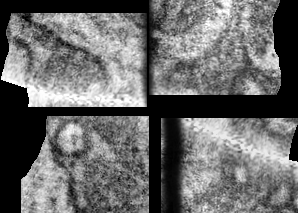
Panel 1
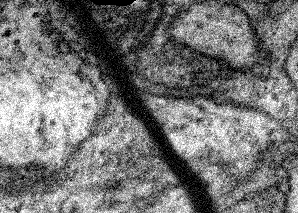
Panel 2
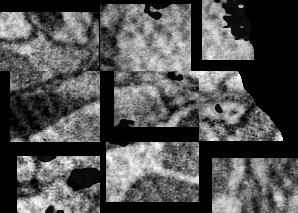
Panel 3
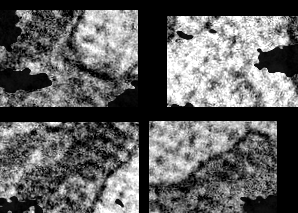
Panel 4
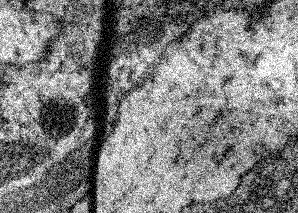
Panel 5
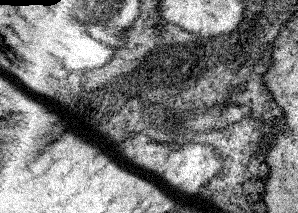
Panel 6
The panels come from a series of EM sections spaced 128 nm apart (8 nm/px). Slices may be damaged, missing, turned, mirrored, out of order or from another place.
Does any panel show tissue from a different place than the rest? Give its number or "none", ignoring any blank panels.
3

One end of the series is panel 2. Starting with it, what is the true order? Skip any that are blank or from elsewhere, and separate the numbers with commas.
2, 6, 5, 4, 1

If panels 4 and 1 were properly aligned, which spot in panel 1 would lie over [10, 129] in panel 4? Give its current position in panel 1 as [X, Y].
[81, 176]

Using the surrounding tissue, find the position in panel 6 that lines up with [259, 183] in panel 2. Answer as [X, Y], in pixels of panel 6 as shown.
[246, 189]

